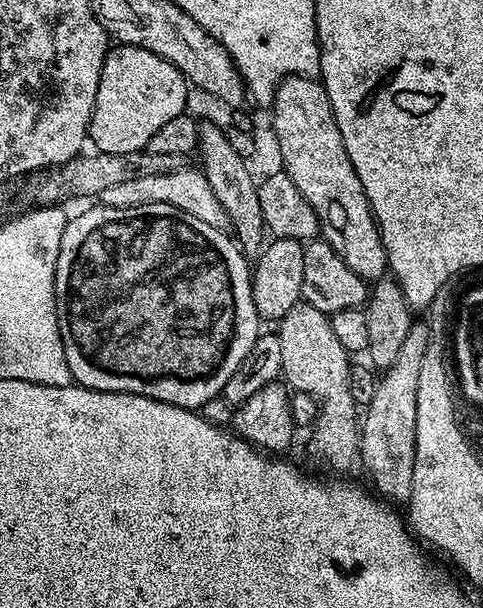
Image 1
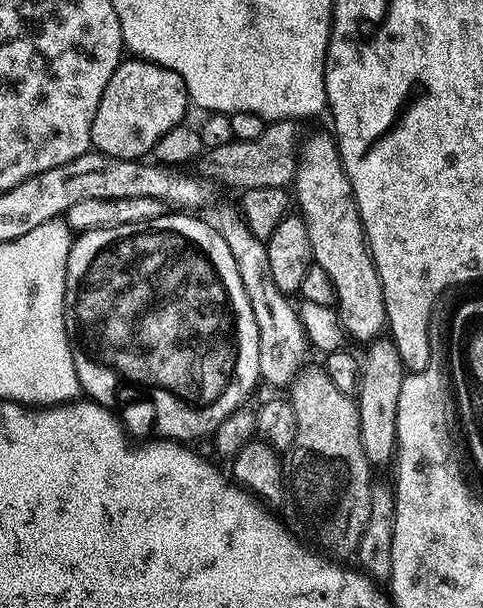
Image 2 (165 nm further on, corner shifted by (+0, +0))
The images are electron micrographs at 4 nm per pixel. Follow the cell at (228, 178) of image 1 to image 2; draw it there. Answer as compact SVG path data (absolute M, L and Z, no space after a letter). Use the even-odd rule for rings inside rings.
M235 207L221 210L218 227L226 246L230 246L230 254L234 254L238 278L242 278L246 298L250 298L250 310L254 310L254 322L258 322L258 370L261 381L265 385L268 383L287 389L301 375L300 367L310 353L308 335L296 313L297 305L291 304L288 301L291 300L289 293L280 290L274 282L265 243L249 234L243 217Z

